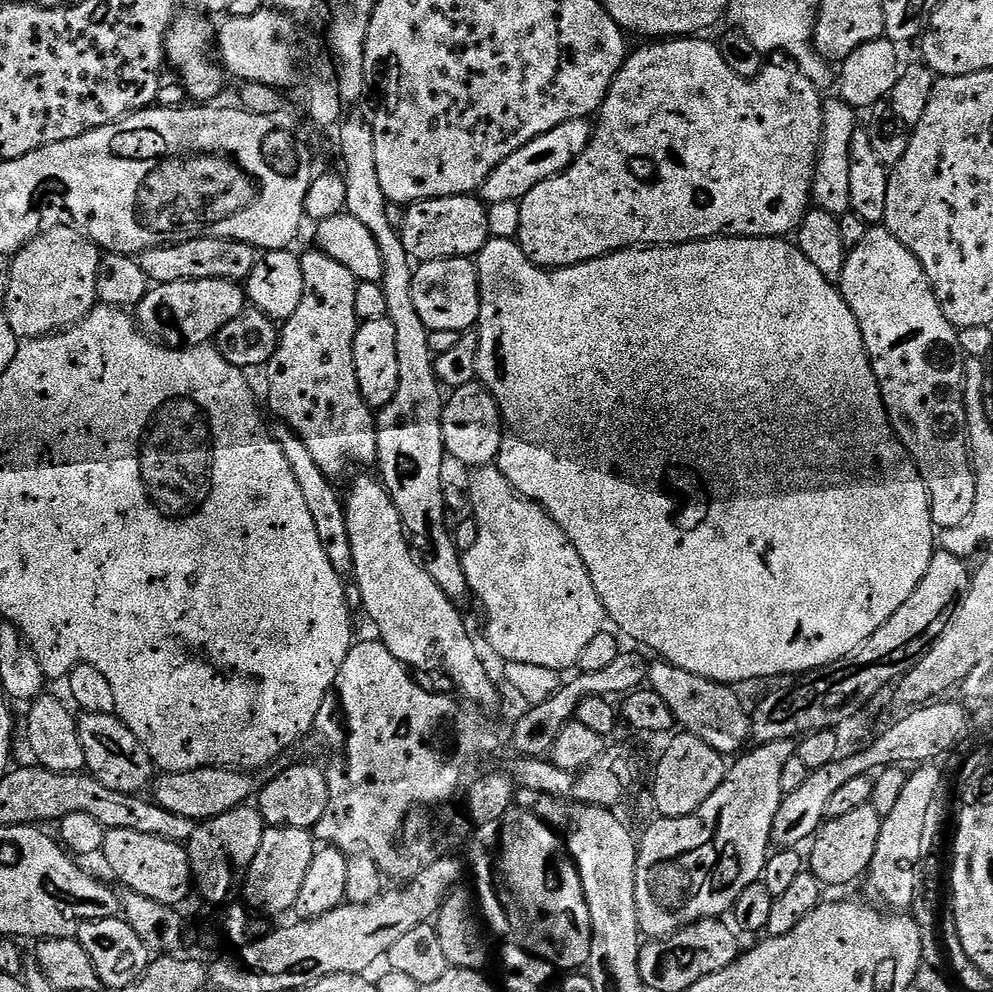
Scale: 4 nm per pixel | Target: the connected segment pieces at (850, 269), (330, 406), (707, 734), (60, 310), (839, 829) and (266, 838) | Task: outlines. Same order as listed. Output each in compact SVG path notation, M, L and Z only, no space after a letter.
M869 227L866 238L862 238L861 244L850 249L838 281L838 287L864 335L864 348L867 350L868 358L872 362L872 369L880 387L880 397L884 400L884 408L888 412L893 430L896 431L896 437L902 441L904 449L912 456L912 460L916 463L916 468L920 472L922 482L926 482L933 525L940 530L962 526L962 522L966 522L974 510L976 476L972 472L972 458L968 451L968 415L964 409L964 369L966 367L966 357L960 345L959 331L946 318L946 314L942 314L942 306L938 302L938 298L932 289L932 284L928 281L928 275L918 262L918 258L914 258L914 254L910 250L906 250L906 246L902 246L902 242L898 242L898 238L894 238L894 234L890 234L890 230L886 227Z
M311 250L300 256L302 262L302 282L304 293L298 310L292 317L283 321L279 333L277 352L266 365L268 372L268 404L275 418L287 424L302 442L306 442L314 462L330 478L337 478L352 464L368 464L376 460L376 417L358 390L358 374L354 370L354 338L358 321L354 310L354 294L358 283L356 276L342 262L334 262L325 252Z
M653 663L648 669L648 684L658 694L658 698L670 706L677 725L687 735L702 738L706 746L725 758L743 753L746 748L744 743L749 743L752 734L752 717L749 709L744 709L743 702L732 693L735 691L727 684L715 684L712 680L690 674L673 664L656 663L660 664Z
M52 228L41 231L26 247L21 248L10 263L10 290L6 294L6 318L10 318L10 330L21 341L36 340L39 336L59 334L80 320L85 320L97 307L98 266L102 255L79 228Z
M872 803L858 806L858 810L850 810L850 814L825 819L811 841L812 857L809 855L806 860L807 867L820 879L821 884L829 889L844 888L867 873L872 865L874 850L878 850L881 819Z
M265 827L262 846L258 846L258 854L254 854L254 862L250 862L242 881L243 903L253 913L265 912L268 916L291 913L298 902L298 894L302 891L302 882L306 882L306 872L310 870L310 862L317 847L313 833L307 828Z

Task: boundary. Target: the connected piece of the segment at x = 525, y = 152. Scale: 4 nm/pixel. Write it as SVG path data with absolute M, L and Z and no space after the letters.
M587 119L562 122L562 126L554 126L554 130L526 142L526 146L514 150L514 154L510 154L510 158L498 162L498 166L494 166L494 170L478 190L483 203L489 206L507 200L519 202L543 180L549 180L552 176L566 171L584 153L586 146L592 140L594 128L591 123L589 125L588 123Z

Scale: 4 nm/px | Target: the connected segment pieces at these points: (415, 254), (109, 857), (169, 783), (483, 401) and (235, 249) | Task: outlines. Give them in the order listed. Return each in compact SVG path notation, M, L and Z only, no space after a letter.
M475 195L443 196L433 200L418 200L414 204L407 205L405 212L408 213L404 216L404 225L401 223L398 231L413 261L449 260L455 256L472 258L488 245L490 239L488 232L488 208Z
M107 829L104 833L102 859L121 881L123 887L138 894L146 894L159 904L180 906L194 888L192 864L188 860L188 849L184 844L175 844L154 834L138 834L134 830Z
M199 768L189 772L164 772L155 781L155 803L160 804L170 814L182 814L182 818L190 818L197 822L213 820L230 810L247 805L248 800L257 795L256 776L235 768Z
M473 382L455 389L447 397L442 418L444 450L460 464L468 468L483 469L497 459L500 445L504 442L504 425L500 418L500 408L488 389L479 382Z
M198 238L181 244L167 244L161 248L151 248L141 252L138 259L146 278L153 285L166 282L190 282L202 278L222 278L244 282L254 270L258 252L251 244L243 244L237 240Z

